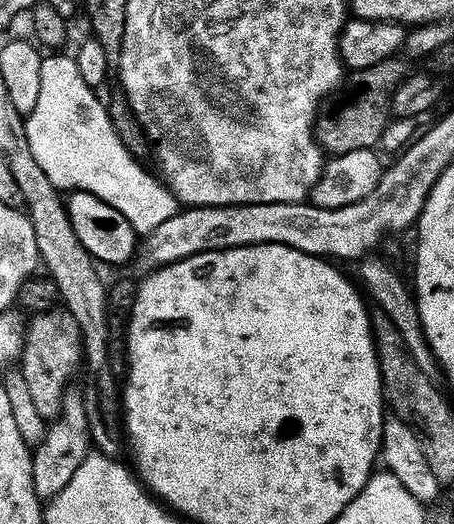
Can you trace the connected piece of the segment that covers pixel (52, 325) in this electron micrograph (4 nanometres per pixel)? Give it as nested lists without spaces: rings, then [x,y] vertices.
[[[55,306],[47,312],[40,312],[29,317],[26,326],[26,335],[22,342],[20,369],[34,401],[37,412],[47,420],[55,419],[62,409],[62,398],[65,396],[68,385],[66,382],[73,374],[77,364],[83,359],[82,334],[77,322],[62,306]]]

